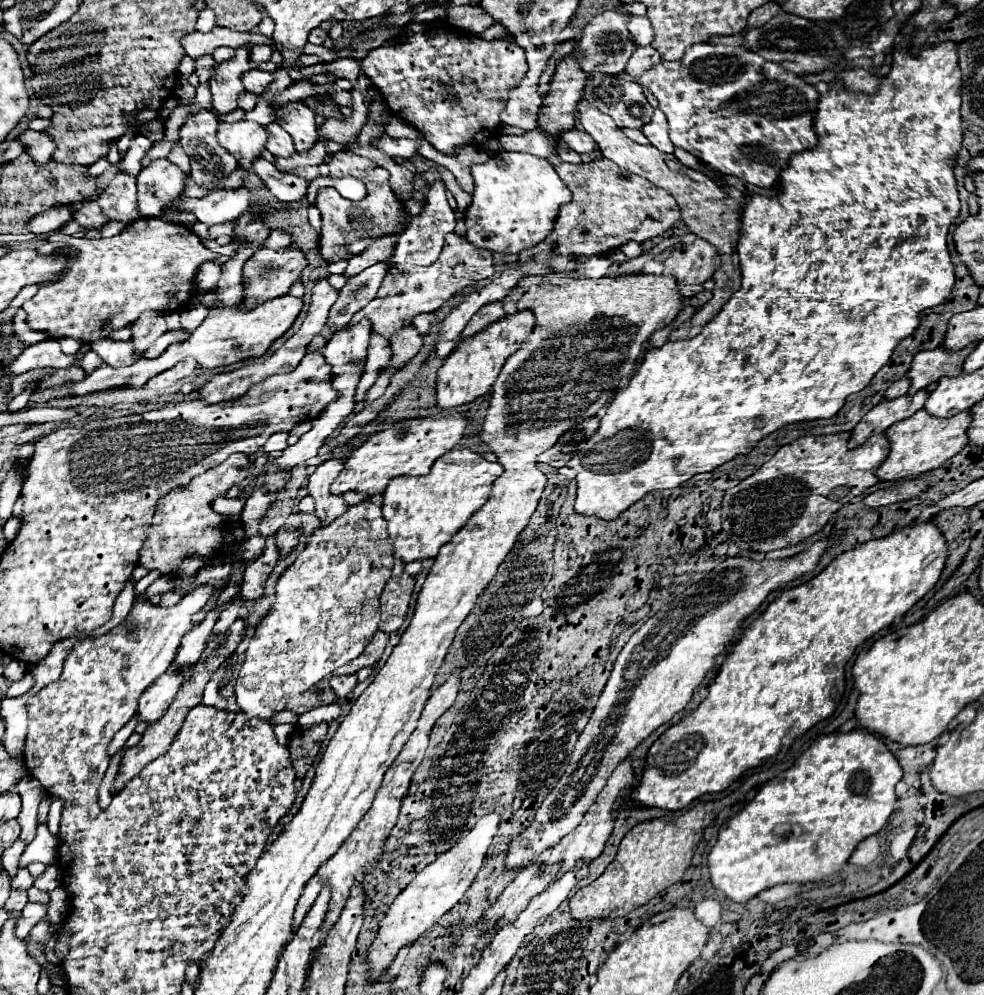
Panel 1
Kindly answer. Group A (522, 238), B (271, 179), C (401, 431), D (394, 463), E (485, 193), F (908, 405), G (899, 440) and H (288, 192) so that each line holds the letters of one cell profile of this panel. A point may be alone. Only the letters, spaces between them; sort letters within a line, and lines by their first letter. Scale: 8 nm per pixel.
A E
B H
C D
F
G

